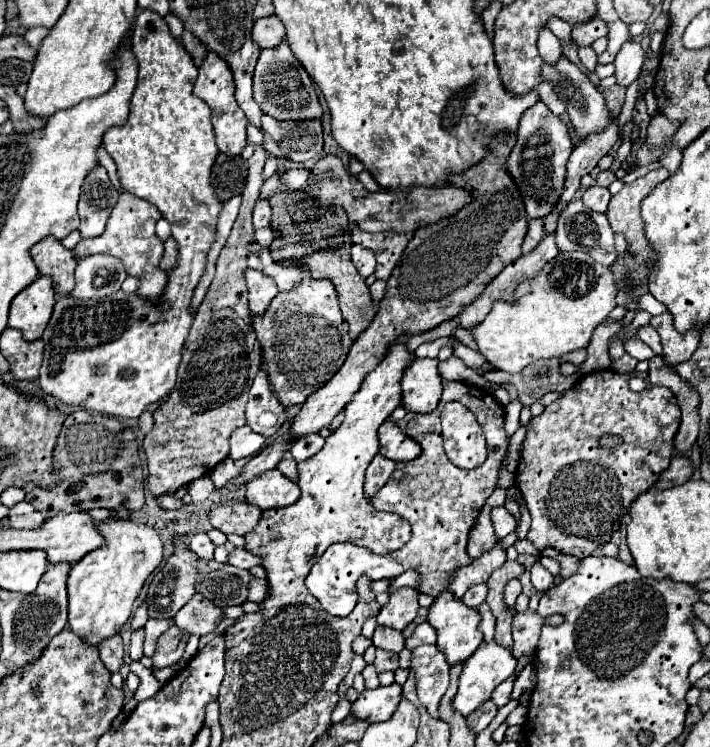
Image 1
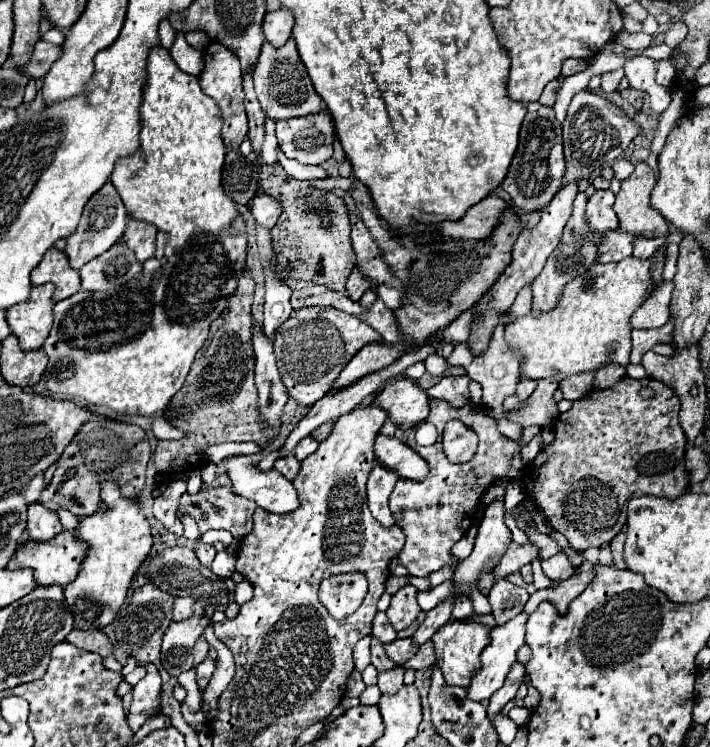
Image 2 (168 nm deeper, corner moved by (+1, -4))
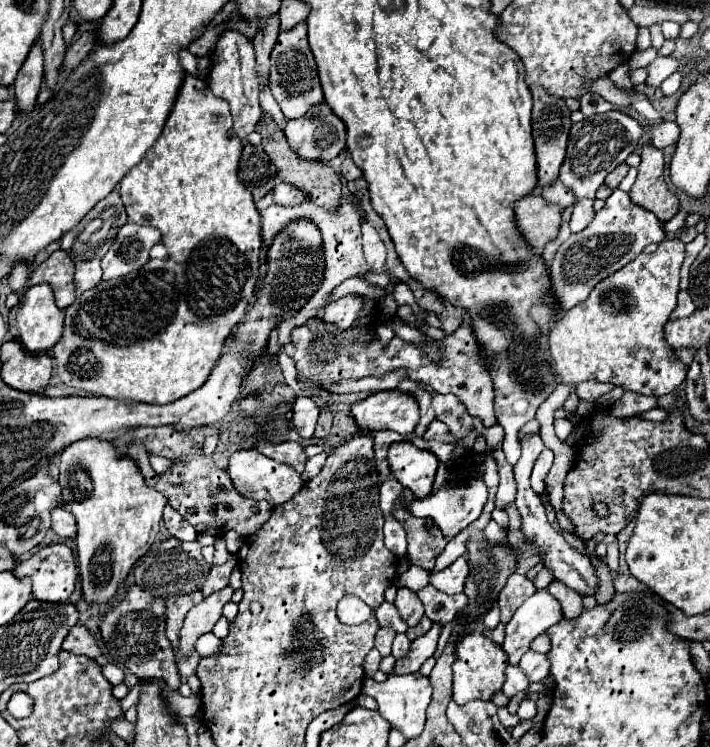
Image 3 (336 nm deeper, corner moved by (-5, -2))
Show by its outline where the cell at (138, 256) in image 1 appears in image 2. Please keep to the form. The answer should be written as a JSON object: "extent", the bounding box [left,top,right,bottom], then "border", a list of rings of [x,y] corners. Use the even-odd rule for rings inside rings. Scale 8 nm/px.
{"extent":[122,218,158,262],"border":[[[130,218],[126,232],[122,236],[122,242],[126,248],[134,250],[138,262],[146,262],[156,252],[156,232],[158,232],[158,228],[154,228],[152,224]]]}

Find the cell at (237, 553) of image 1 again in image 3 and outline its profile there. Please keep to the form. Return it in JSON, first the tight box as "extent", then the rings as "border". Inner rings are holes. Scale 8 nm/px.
{"extent":[202,554,238,596],"border":[[[232,554],[226,564],[222,564],[222,566],[212,566],[212,570],[210,570],[210,574],[208,574],[208,578],[206,578],[204,586],[202,586],[202,594],[204,594],[204,596],[210,596],[210,594],[214,594],[214,592],[226,588],[226,586],[228,586],[228,578],[230,578],[232,570],[236,568],[236,564],[238,564],[238,562],[236,562],[236,556]]]}

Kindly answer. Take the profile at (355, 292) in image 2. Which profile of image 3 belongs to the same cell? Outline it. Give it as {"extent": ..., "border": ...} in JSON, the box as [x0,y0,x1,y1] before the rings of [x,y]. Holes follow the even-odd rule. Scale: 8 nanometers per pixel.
{"extent":[322,294,362,330],"border":[[[350,294],[350,296],[344,296],[336,302],[330,302],[324,312],[322,312],[322,320],[328,322],[328,324],[336,324],[338,330],[346,330],[354,320],[356,320],[356,314],[362,306],[362,298]]]}

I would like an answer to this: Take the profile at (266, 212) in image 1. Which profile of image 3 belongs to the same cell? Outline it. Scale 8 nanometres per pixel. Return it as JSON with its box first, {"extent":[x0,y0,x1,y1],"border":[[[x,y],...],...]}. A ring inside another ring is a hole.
{"extent":[274,182,308,206],"border":[[[276,182],[274,186],[274,202],[282,204],[282,206],[296,206],[300,202],[304,202],[308,196],[304,190],[296,190],[296,186],[286,184],[286,182]]]}

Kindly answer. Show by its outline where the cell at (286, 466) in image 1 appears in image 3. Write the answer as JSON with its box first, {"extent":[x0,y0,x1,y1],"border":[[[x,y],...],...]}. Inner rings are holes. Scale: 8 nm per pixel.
{"extent":[264,442,306,470],"border":[[[278,442],[278,444],[266,444],[264,454],[268,458],[274,458],[276,462],[290,464],[294,470],[304,470],[306,464],[306,454],[304,446],[300,442]]]}

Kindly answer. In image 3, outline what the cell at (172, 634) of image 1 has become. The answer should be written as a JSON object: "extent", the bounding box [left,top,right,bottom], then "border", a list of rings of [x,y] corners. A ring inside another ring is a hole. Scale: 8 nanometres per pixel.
{"extent":[180,586,234,652],"border":[[[226,586],[222,588],[220,592],[204,598],[198,606],[194,606],[186,620],[184,620],[184,626],[180,630],[180,650],[184,652],[190,652],[190,648],[194,648],[196,640],[206,634],[206,632],[212,632],[214,624],[220,620],[222,616],[222,608],[226,602],[230,602],[234,590],[232,586]]]}

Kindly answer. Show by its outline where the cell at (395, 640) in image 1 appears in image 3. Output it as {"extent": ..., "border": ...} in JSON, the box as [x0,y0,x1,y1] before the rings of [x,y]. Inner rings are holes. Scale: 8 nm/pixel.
{"extent":[376,602,408,632],"border":[[[384,602],[378,610],[376,610],[376,618],[378,618],[378,624],[380,626],[390,626],[394,632],[406,632],[408,626],[406,622],[400,618],[398,610],[394,604],[388,604]]]}

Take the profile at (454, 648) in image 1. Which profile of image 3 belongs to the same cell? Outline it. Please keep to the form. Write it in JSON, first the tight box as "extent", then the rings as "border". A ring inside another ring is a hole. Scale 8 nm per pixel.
{"extent":[454,632,508,704],"border":[[[470,632],[460,638],[456,644],[456,658],[458,662],[454,664],[454,702],[456,704],[466,704],[472,700],[492,700],[496,692],[502,690],[502,684],[506,680],[504,670],[508,666],[508,656],[490,638],[482,636],[480,632]]]}

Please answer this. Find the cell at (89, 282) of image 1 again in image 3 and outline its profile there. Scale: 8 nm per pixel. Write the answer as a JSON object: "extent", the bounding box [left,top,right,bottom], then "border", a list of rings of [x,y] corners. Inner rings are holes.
{"extent":[102,222,162,280],"border":[[[126,222],[106,256],[102,258],[102,270],[104,280],[126,276],[128,272],[144,266],[148,262],[148,252],[154,244],[162,240],[160,230],[152,226],[138,226],[134,222]]]}

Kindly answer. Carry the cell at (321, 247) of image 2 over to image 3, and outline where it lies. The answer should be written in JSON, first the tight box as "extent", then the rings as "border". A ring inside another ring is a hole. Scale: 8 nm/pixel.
{"extent":[256,114,342,210],"border":[[[262,114],[260,122],[256,124],[256,132],[262,134],[262,148],[266,150],[266,154],[270,156],[272,164],[278,168],[278,178],[284,182],[290,182],[294,186],[298,186],[304,192],[310,192],[310,200],[318,206],[324,206],[328,210],[334,210],[340,202],[340,190],[342,190],[342,182],[338,178],[338,174],[324,162],[316,162],[316,160],[304,160],[300,158],[292,148],[288,148],[286,136],[282,132],[282,128],[270,118],[270,114]]]}

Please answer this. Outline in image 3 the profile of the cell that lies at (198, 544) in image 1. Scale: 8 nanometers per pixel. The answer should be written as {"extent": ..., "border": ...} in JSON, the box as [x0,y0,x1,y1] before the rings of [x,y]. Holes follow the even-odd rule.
{"extent":[214,538,230,564],"border":[[[216,538],[216,542],[214,542],[214,564],[224,564],[224,562],[228,562],[228,558],[230,558],[230,552],[226,550],[224,540]]]}

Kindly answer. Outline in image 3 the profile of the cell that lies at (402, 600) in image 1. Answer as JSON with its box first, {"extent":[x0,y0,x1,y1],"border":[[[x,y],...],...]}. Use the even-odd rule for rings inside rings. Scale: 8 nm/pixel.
{"extent":[394,588,424,626],"border":[[[398,588],[394,604],[396,604],[402,620],[408,626],[416,626],[420,622],[420,618],[424,616],[424,606],[422,606],[420,598],[412,590],[408,590],[408,588]]]}

